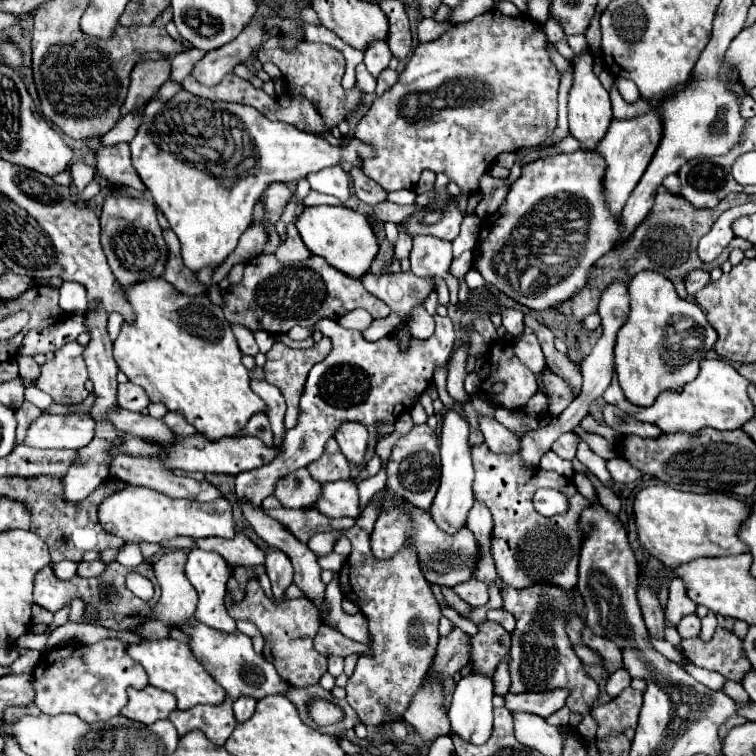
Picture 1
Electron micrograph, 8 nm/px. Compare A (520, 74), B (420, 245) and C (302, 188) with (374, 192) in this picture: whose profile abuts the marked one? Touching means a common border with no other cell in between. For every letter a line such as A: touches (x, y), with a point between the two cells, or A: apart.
A: touches (373, 180)
B: apart
C: apart

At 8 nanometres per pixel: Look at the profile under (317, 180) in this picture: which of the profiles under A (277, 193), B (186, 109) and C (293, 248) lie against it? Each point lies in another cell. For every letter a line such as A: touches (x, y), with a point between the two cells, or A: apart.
A: apart
B: touches (323, 168)
C: apart

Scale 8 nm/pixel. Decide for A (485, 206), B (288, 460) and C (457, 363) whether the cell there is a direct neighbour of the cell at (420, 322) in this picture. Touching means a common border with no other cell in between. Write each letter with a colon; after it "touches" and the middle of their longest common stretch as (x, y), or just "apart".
A: apart
B: touches (431, 334)
C: apart

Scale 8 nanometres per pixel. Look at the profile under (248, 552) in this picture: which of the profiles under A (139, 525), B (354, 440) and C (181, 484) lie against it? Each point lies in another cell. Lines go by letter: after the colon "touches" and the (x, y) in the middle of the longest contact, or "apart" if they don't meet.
A: touches (217, 536)
B: apart
C: apart

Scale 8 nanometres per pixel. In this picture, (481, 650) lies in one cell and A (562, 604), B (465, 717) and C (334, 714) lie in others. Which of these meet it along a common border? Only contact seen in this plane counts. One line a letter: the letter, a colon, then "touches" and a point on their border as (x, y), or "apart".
A: touches (510, 645)
B: touches (483, 672)
C: apart

